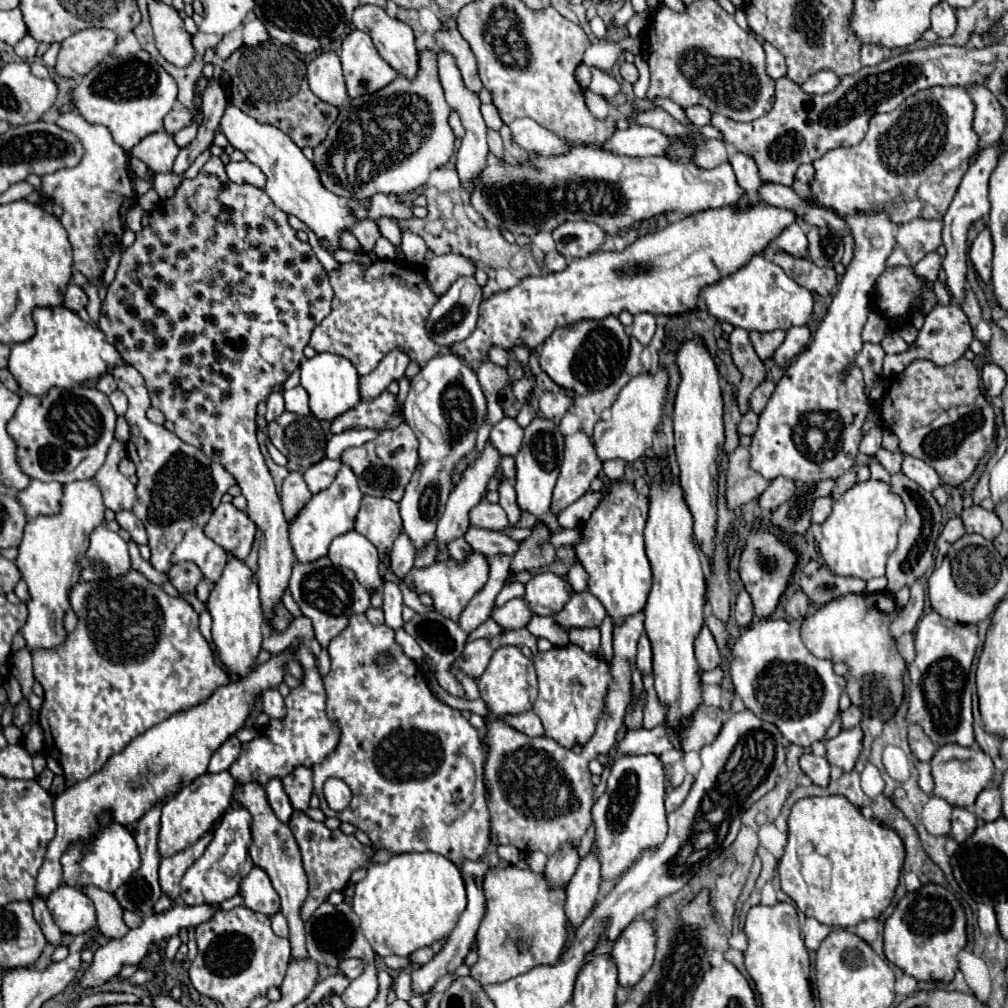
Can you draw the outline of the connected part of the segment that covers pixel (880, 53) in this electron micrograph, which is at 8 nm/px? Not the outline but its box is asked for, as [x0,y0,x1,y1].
[862,44,884,66]

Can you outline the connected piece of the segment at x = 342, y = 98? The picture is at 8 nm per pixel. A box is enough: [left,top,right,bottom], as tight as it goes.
[308,52,348,108]

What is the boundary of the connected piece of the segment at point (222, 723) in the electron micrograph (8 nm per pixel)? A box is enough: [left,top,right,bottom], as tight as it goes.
[36,640,302,896]

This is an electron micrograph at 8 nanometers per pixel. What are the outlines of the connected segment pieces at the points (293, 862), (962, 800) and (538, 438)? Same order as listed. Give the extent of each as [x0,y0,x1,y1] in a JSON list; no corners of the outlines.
[[236,784,308,960],[932,744,994,808],[514,418,564,530]]

